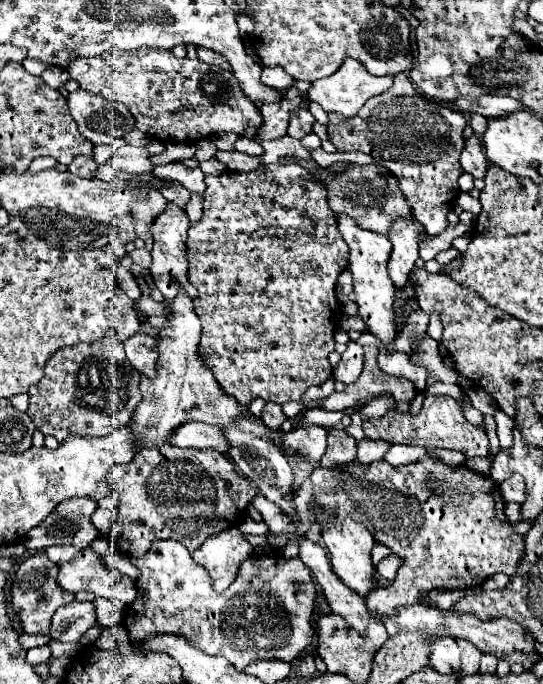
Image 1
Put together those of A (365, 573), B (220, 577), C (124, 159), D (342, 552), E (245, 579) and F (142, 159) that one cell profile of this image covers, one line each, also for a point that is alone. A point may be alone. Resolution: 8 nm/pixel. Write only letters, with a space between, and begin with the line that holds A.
A D
B
C F
E

